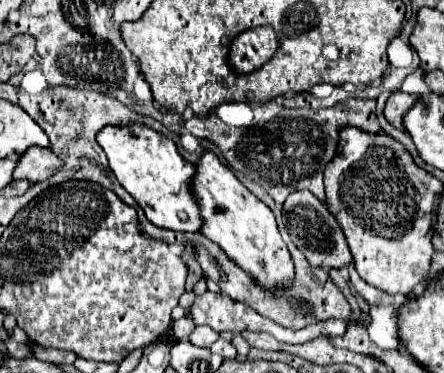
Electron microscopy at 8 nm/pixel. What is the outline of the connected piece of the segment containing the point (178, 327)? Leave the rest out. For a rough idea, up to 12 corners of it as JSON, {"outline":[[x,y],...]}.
{"outline":[[189,316],[173,322],[177,340],[187,340],[195,322]]}

